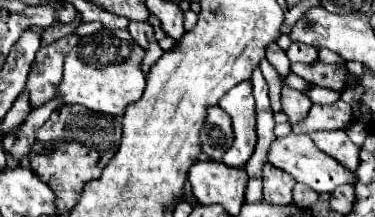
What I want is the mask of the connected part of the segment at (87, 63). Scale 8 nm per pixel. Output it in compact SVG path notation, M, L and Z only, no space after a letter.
M100 29L98 33L86 35L64 61L64 79L58 87L58 97L70 105L78 103L96 113L122 117L126 105L140 99L144 91L144 55L146 49L132 39L128 29Z

